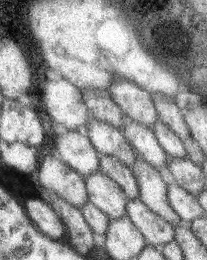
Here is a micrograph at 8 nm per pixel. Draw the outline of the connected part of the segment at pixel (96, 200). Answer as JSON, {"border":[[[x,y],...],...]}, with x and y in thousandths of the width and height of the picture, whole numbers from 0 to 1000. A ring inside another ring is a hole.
{"border":[[[478,650],[473,662],[411,681],[411,712],[430,742],[425,777],[502,823],[536,842],[614,831],[623,762],[551,688],[493,669]]]}

